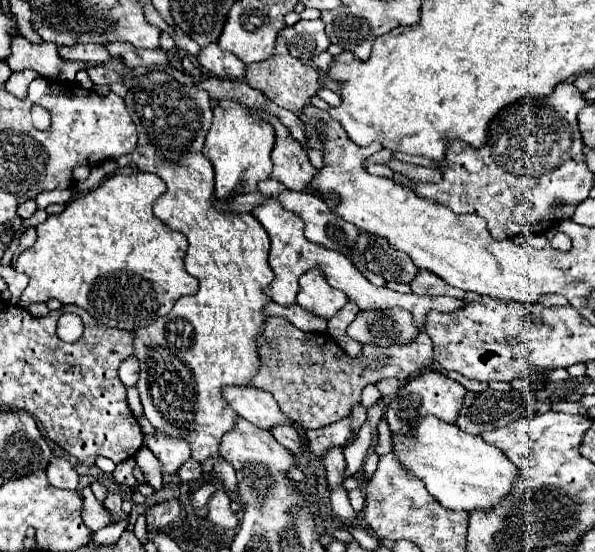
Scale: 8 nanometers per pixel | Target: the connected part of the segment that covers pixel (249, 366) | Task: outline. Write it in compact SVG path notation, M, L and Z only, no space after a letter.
M161 74L161 82L151 82L149 76L137 78L135 86L127 86L125 104L137 126L139 142L131 152L131 162L139 170L153 172L161 176L167 184L167 192L159 196L153 204L155 216L161 218L173 230L187 236L189 250L185 256L185 266L191 276L199 280L199 292L195 296L185 296L175 302L167 316L161 316L153 324L135 330L133 352L141 362L137 392L145 418L161 432L169 436L183 436L191 446L191 456L197 462L219 456L219 440L235 424L235 412L221 398L221 386L225 384L251 384L251 376L259 368L259 358L255 350L255 336L263 328L265 314L263 306L269 302L263 288L273 280L273 272L267 264L269 256L269 236L261 222L251 214L223 212L215 208L215 184L211 162L201 154L207 130L211 126L211 98L205 90L181 84L171 76Z

